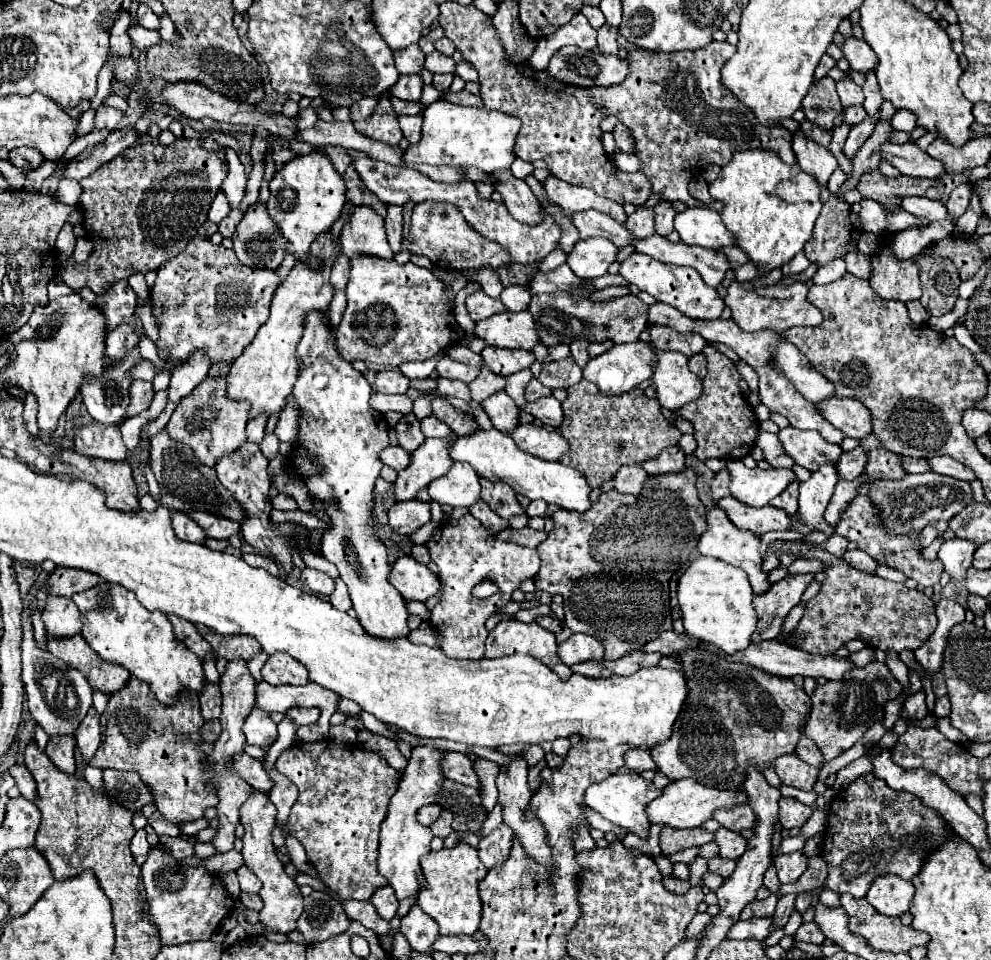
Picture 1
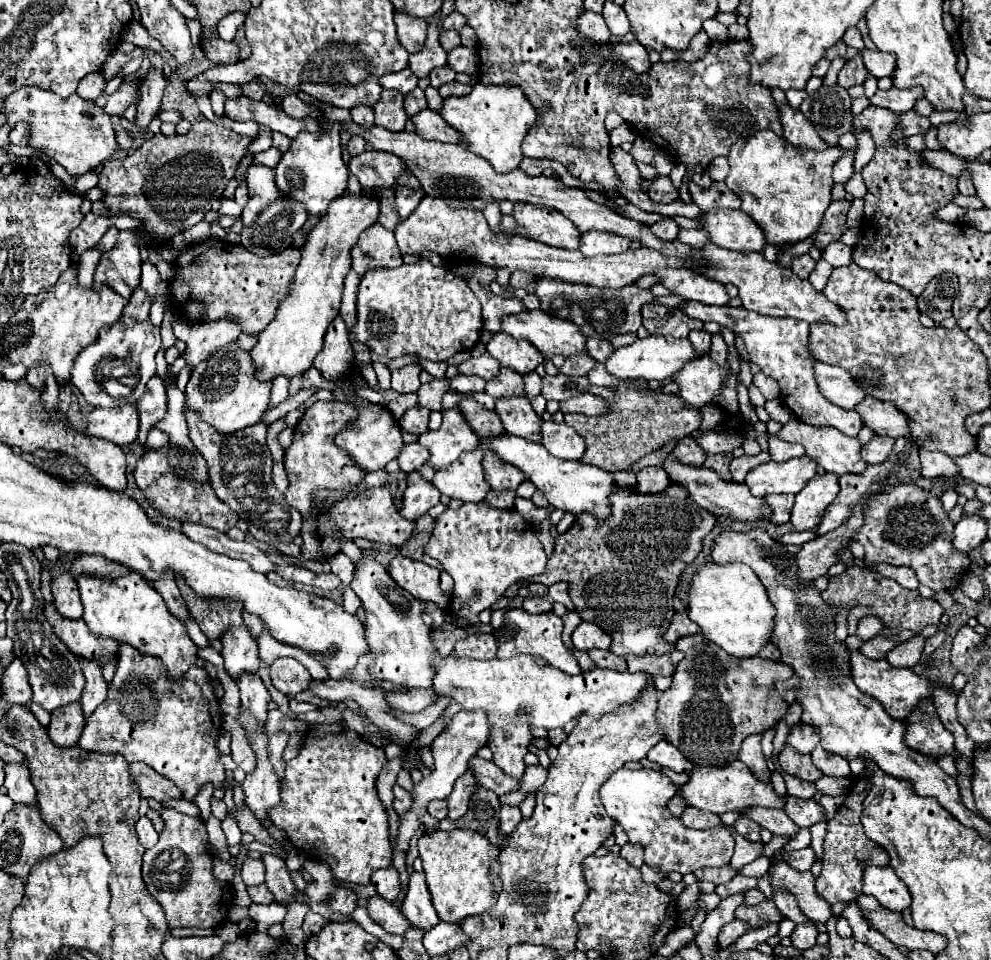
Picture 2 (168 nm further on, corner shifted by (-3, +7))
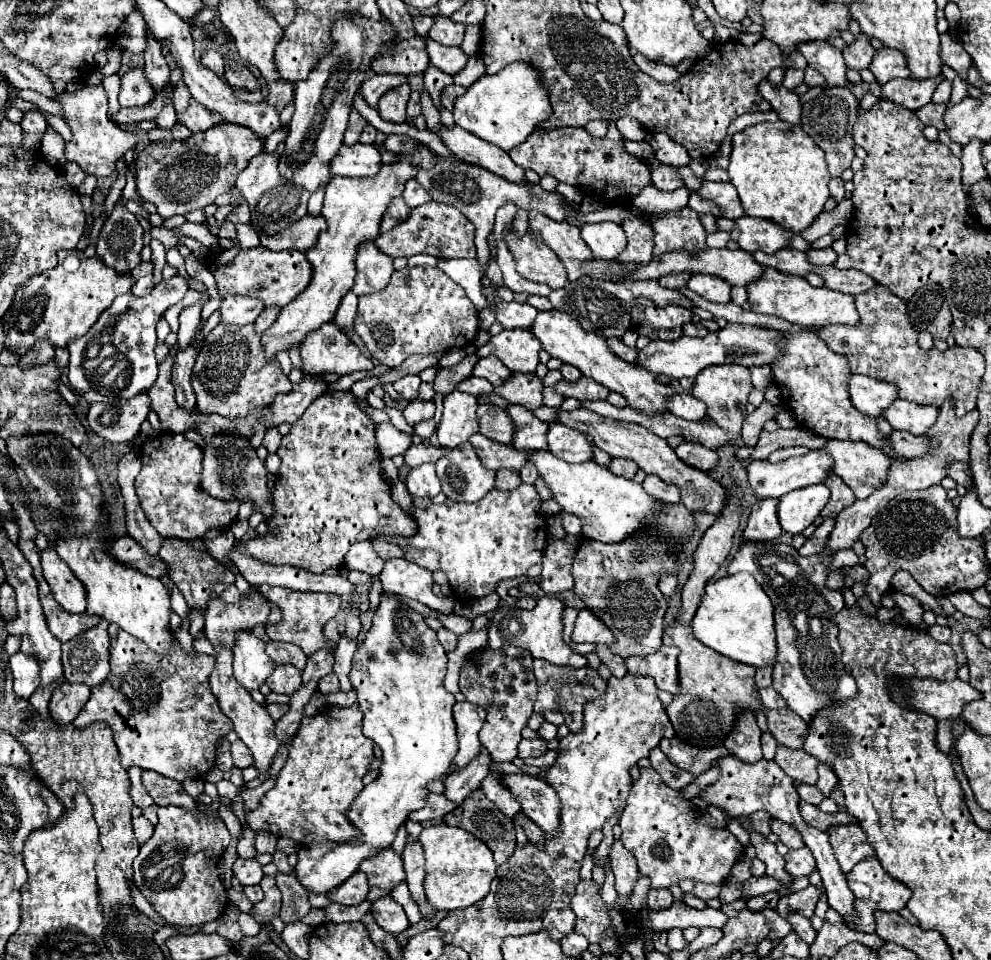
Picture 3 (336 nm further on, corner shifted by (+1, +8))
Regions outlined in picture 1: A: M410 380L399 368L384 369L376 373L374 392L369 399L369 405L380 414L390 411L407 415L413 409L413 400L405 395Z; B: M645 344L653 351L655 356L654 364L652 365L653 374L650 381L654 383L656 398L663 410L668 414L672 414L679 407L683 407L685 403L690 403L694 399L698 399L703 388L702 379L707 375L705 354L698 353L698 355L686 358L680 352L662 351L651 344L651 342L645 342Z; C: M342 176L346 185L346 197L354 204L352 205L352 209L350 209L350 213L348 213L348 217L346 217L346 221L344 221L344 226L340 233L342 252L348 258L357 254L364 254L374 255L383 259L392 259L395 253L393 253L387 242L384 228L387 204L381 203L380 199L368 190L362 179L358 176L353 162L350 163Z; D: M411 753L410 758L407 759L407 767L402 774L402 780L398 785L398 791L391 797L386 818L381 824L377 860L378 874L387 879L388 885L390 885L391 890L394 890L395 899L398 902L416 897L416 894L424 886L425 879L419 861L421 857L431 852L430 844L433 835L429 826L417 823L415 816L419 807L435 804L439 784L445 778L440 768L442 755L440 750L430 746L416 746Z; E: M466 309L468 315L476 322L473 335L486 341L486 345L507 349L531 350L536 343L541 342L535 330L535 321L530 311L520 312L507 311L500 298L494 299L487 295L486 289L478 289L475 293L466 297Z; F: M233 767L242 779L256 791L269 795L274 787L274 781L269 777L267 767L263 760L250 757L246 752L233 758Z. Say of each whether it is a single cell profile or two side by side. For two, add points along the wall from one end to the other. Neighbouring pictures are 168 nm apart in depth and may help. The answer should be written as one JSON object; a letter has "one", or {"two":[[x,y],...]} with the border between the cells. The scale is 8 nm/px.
{"A":{"two":[[374,391],[389,393],[404,394]]},"B":{"two":[[689,358],[688,369],[701,380]]},"C":{"two":[[354,205],[367,204],[384,216]]},"D":"one","E":{"two":[[506,310],[491,315],[476,322]]},"F":"one"}

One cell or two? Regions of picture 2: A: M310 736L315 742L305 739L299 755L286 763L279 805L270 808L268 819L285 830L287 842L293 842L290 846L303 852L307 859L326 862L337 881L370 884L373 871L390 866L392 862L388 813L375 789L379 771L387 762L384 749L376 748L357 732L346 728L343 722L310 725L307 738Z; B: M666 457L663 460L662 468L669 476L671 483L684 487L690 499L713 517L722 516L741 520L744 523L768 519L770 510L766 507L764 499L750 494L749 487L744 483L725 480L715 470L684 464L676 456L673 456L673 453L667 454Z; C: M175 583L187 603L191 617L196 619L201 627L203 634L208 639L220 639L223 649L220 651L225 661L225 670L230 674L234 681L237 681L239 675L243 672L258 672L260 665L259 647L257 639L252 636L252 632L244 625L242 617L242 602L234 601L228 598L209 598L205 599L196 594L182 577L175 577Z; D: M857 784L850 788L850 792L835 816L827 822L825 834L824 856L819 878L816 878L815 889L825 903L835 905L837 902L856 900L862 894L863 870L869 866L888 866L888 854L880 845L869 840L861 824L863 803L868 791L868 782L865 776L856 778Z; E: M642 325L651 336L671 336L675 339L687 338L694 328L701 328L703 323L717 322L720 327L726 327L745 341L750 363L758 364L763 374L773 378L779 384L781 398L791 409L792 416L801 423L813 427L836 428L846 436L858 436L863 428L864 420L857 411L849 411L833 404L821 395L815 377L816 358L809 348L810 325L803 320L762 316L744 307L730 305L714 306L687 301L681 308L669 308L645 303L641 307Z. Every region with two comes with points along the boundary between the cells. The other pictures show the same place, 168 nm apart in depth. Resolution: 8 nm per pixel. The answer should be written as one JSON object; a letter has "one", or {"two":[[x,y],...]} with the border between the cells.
{"A":"one","B":"one","C":{"two":[[243,625],[230,625],[222,633],[220,639]]},"D":"one","E":{"two":[[680,308],[687,315],[698,319],[702,323]]}}

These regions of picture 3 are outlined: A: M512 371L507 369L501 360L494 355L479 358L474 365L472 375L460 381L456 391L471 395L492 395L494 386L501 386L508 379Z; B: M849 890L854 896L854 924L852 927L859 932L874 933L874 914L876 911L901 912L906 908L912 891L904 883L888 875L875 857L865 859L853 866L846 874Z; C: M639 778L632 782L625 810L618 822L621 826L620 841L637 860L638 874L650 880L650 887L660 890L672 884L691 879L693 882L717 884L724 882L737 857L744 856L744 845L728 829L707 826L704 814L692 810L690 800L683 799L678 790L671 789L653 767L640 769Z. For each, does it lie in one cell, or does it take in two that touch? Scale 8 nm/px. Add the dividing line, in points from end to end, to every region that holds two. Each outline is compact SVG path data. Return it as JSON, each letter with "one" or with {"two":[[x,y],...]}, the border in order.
{"A":{"two":[[472,374],[481,376],[494,385]]},"B":"one","C":"one"}

